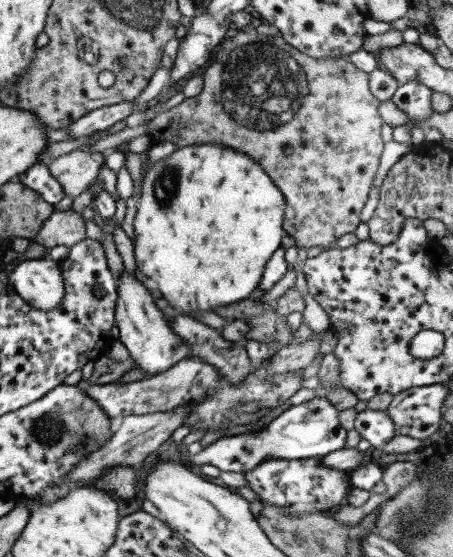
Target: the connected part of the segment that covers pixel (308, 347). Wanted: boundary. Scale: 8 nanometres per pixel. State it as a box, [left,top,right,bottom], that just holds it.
[266,331,323,374]

